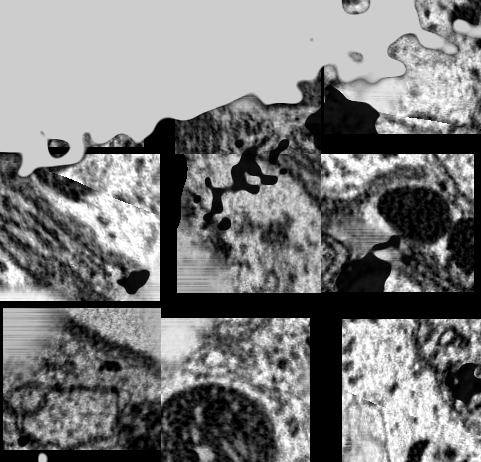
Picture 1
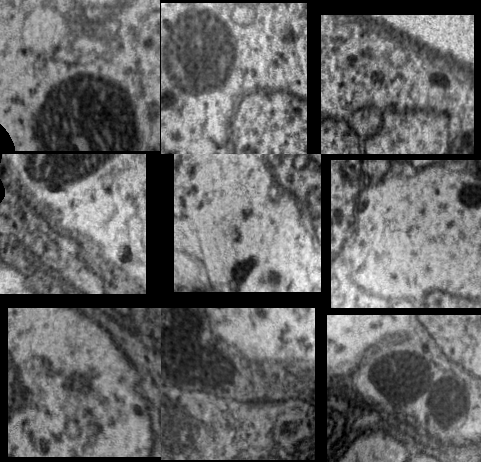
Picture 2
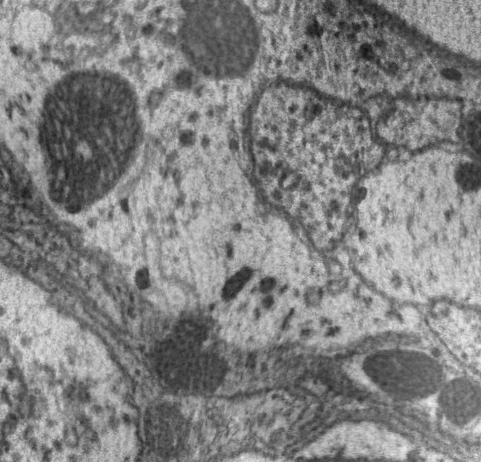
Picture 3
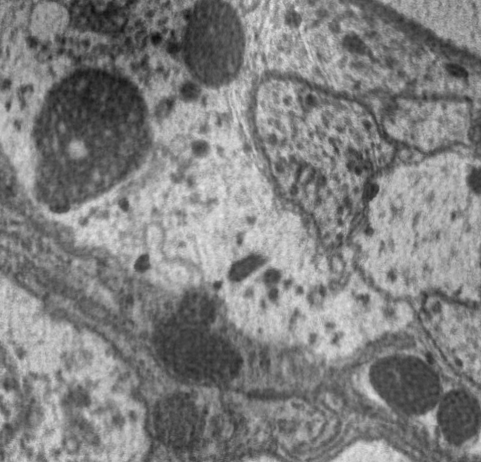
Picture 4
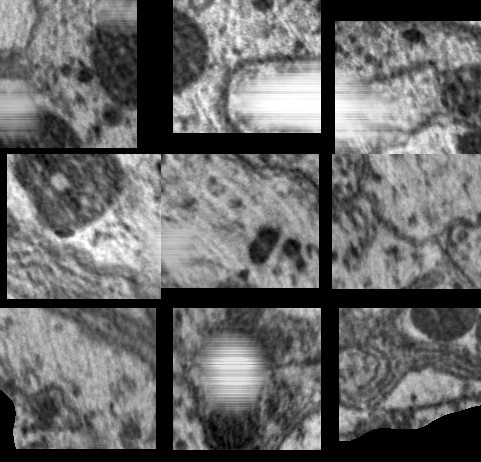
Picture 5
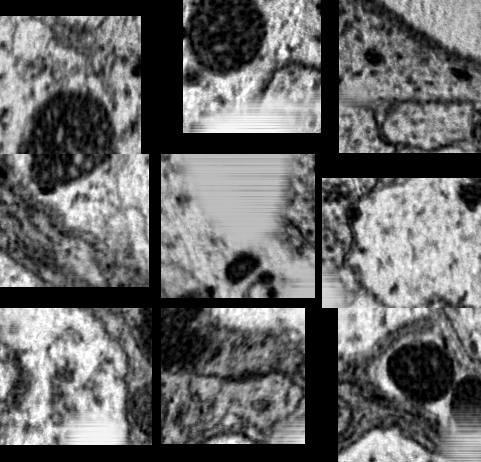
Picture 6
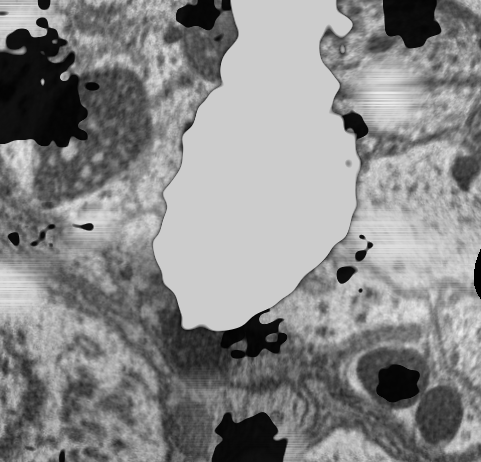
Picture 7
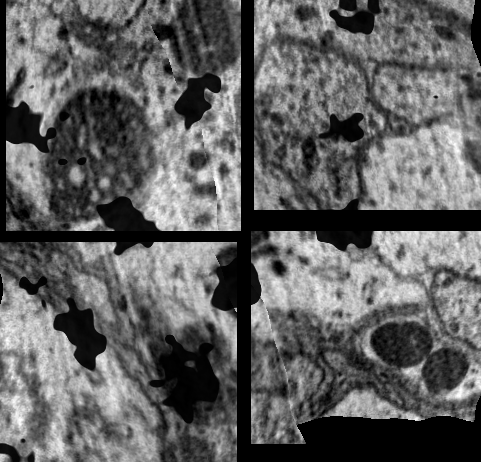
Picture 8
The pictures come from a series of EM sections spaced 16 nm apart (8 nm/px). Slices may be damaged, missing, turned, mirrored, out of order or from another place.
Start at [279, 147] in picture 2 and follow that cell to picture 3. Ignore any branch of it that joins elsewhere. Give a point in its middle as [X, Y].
[333, 147]

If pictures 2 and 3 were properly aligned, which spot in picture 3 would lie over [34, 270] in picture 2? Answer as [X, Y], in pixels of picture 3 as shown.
[56, 288]

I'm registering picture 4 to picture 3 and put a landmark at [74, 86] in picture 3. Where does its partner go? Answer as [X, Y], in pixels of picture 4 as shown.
[81, 82]

